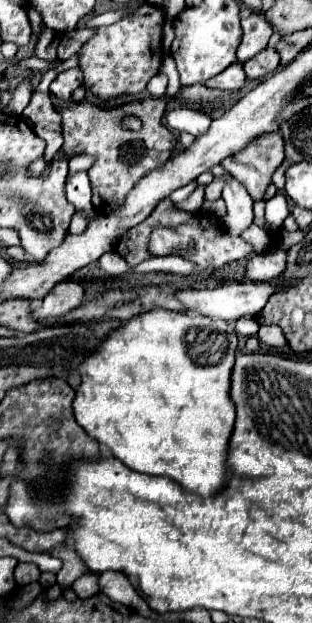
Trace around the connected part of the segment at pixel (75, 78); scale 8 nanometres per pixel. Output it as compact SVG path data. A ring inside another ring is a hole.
M74 67L74 69L68 69L68 71L62 71L50 85L50 91L58 97L58 99L70 99L74 89L78 89L84 81L84 75L82 75L82 69L80 67Z

